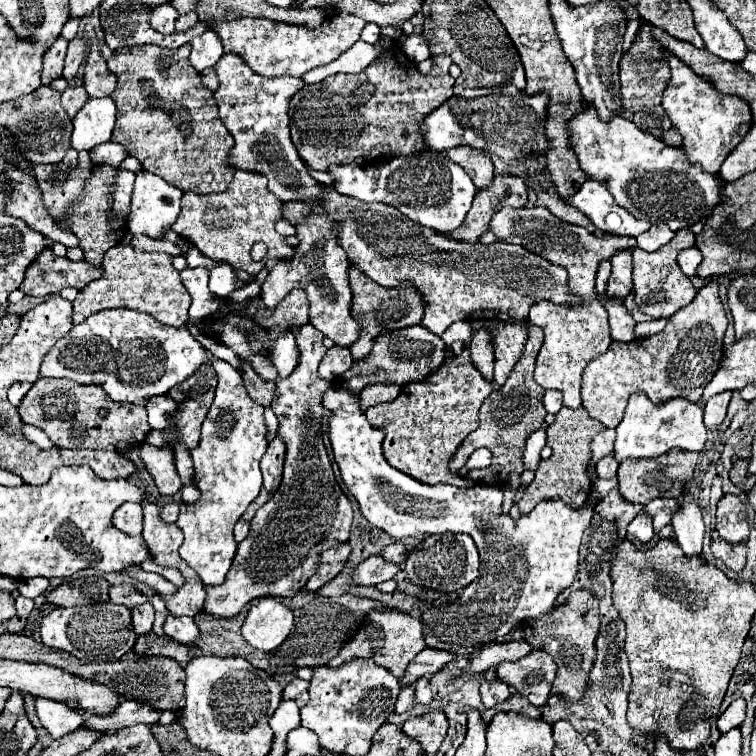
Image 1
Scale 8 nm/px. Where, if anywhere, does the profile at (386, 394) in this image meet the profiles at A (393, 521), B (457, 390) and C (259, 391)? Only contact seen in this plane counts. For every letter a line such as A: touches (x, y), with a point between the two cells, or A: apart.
A: touches (359, 405)
B: touches (385, 401)
C: apart

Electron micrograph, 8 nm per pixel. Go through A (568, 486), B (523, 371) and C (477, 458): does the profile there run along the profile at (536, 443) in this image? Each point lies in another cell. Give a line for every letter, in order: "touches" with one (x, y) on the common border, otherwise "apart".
A: touches (545, 437)
B: touches (524, 446)
C: apart

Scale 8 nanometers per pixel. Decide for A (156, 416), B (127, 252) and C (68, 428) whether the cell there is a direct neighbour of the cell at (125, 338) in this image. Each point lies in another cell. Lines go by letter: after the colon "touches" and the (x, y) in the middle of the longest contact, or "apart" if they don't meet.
A: touches (154, 395)
B: touches (131, 309)
C: touches (98, 385)

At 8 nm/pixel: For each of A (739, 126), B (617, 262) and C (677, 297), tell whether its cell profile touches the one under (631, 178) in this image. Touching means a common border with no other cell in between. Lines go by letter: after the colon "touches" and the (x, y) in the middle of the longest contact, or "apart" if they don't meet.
A: touches (696, 163)
B: apart
C: touches (682, 227)

